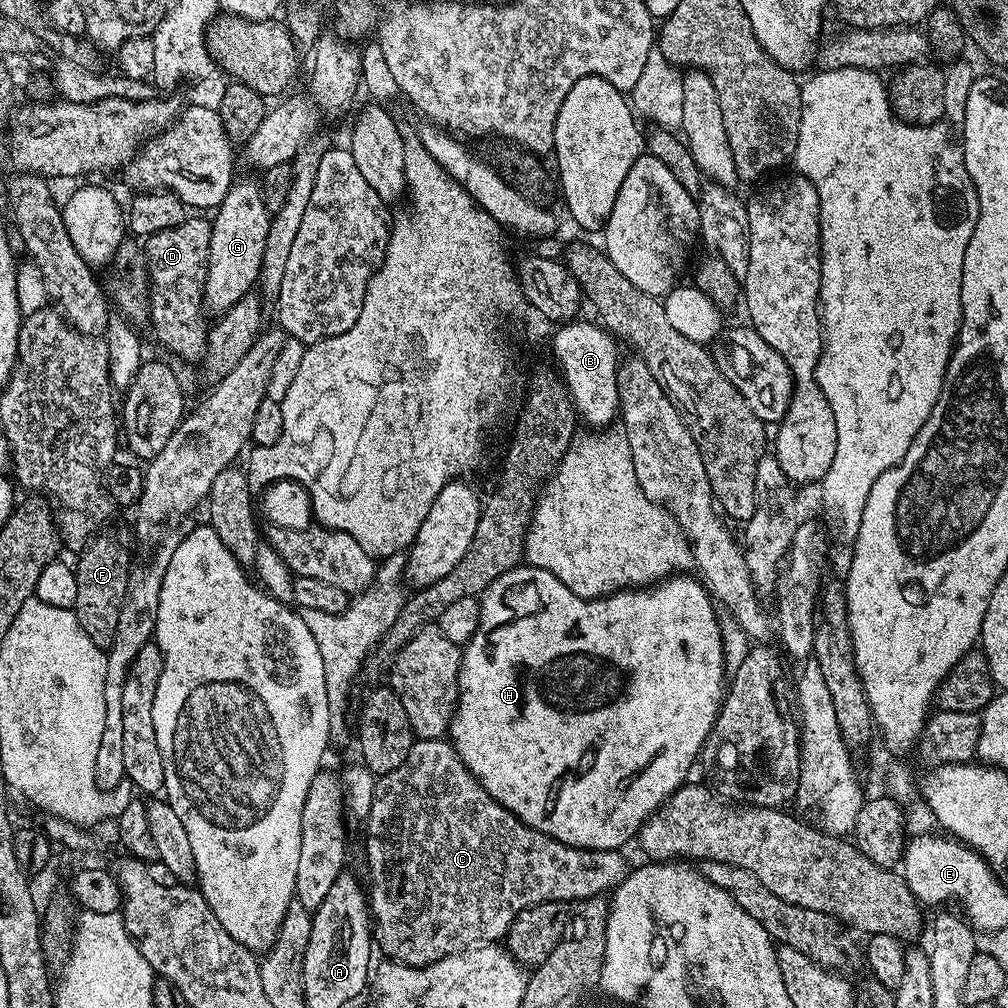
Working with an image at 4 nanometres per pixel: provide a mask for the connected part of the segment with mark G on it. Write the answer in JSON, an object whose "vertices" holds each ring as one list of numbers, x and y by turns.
{"vertices":[[237,179,230,186,226,198,215,209,211,217,212,233,210,234,210,258,208,259,208,273,206,274,206,286,204,287,204,306,209,313,222,314,238,302,248,292,257,287,262,270,262,254,266,254,266,234,270,230,272,217,263,200,261,185,254,179]]}

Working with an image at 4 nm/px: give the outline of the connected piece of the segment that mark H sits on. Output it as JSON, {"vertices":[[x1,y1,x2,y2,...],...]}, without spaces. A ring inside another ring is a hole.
{"vertices":[[517,566,511,568,507,576,500,576,495,580,479,597,480,621,478,622,478,630,474,630,474,634,469,638,460,658,460,696,456,700,456,714,452,717,450,743,459,752,462,762,470,770,470,774,474,774,474,778,478,778,478,782,484,785,484,788,490,794,490,798,494,798,503,808,510,810,523,824,530,824,534,830,547,832,549,836,556,840,562,840,575,848,614,852,623,849,625,847,623,844,627,840,635,841,640,827,689,779,688,771,691,770,692,763,699,758,700,752,702,756,708,742,708,735,712,733,712,727,716,725,716,715,720,712,720,701,724,699,726,691,726,669,724,666,724,639,720,633,722,620,721,617,716,617,717,605,714,603,709,589,695,575,693,575,694,577,684,575,688,574,673,574,651,586,625,588,613,592,611,596,597,596,591,600,583,600,578,594,574,594,574,590,567,588,565,584,557,584,554,574,550,574,541,568]]}

